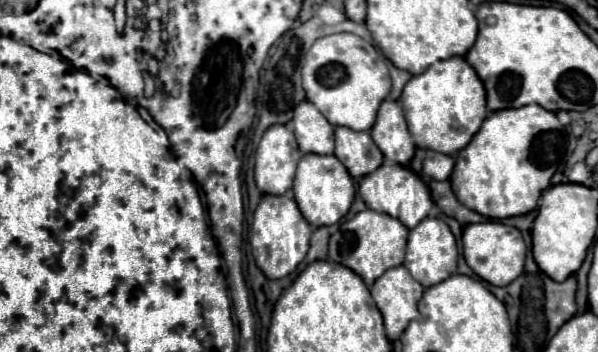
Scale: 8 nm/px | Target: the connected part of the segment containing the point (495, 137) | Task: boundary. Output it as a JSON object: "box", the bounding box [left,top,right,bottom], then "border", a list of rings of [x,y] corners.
{"box":[450,105,566,219],"border":[[[538,105],[494,111],[482,123],[478,135],[458,153],[450,177],[452,191],[462,205],[490,219],[530,213],[542,191],[550,187],[564,149],[566,135],[556,113]]]}

